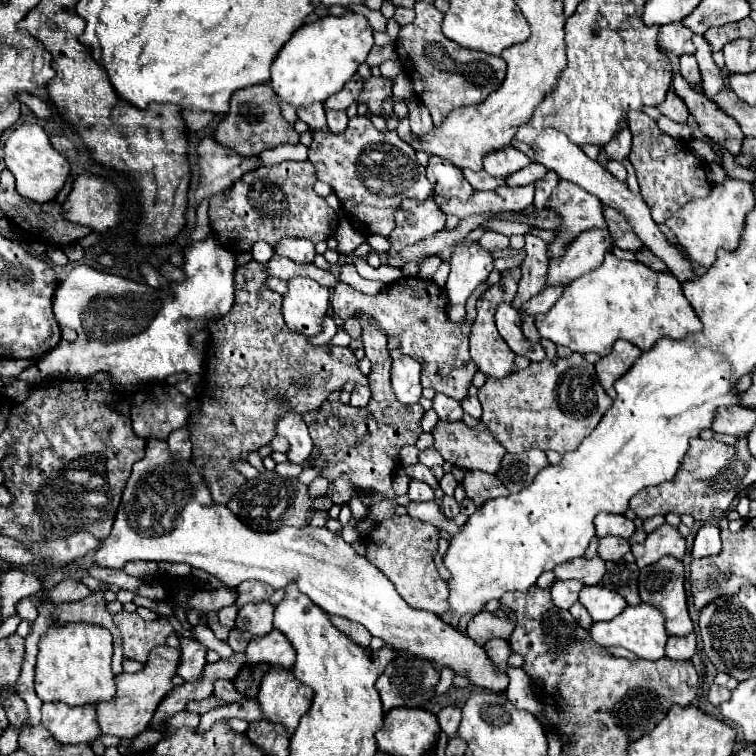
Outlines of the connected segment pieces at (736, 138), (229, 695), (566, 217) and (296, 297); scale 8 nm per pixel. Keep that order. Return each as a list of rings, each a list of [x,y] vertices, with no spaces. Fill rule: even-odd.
[[[679,73],[673,77],[673,89],[675,93],[685,101],[689,113],[697,119],[701,131],[713,139],[717,145],[721,145],[725,151],[729,151],[733,157],[741,155],[741,145],[745,135],[739,129],[739,123],[735,123],[735,119],[727,117],[721,109],[715,107],[715,103],[711,99],[707,99],[705,95],[699,95],[693,85],[683,79]]]
[[[215,681],[215,693],[213,695],[219,697],[221,701],[227,701],[227,703],[243,699],[243,695],[239,695],[239,691],[235,689],[235,685],[231,681]]]
[[[559,181],[545,209],[553,209],[561,217],[561,225],[555,229],[557,237],[549,243],[549,259],[559,259],[575,235],[605,227],[601,201],[569,181]]]
[[[309,277],[289,281],[289,291],[283,295],[283,315],[291,331],[317,335],[323,331],[323,319],[329,309],[329,289]]]

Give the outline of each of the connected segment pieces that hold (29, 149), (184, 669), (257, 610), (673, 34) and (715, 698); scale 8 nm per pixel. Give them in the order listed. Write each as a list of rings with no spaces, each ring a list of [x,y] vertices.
[[[37,123],[19,125],[9,135],[3,151],[5,151],[5,165],[15,177],[19,195],[23,195],[31,201],[37,201],[37,203],[47,203],[47,201],[53,201],[57,197],[57,193],[63,189],[71,167],[69,167],[67,159],[51,147],[49,137]]]
[[[177,634],[177,637],[181,643],[181,663],[179,663],[177,675],[183,677],[185,681],[197,681],[205,667],[207,647],[185,635]]]
[[[269,601],[249,603],[239,611],[235,627],[241,631],[249,631],[253,637],[267,635],[273,629],[273,611],[275,605],[271,605]]]
[[[681,21],[659,27],[659,47],[663,47],[667,53],[673,53],[673,55],[695,53],[691,37],[693,33]]]
[[[711,685],[711,689],[709,689],[709,701],[711,701],[713,705],[725,703],[727,697],[731,697],[731,691],[729,691],[729,689],[719,687],[719,685]]]

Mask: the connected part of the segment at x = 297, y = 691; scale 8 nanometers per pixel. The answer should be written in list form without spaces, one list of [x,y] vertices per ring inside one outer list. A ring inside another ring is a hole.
[[[271,667],[271,671],[263,677],[263,683],[261,683],[261,689],[259,689],[259,695],[257,695],[259,703],[261,703],[261,709],[263,709],[263,717],[271,723],[281,723],[287,727],[289,733],[295,731],[295,727],[299,725],[299,719],[309,711],[311,707],[311,687],[299,683],[293,675],[291,675],[291,669],[283,671],[283,667]]]

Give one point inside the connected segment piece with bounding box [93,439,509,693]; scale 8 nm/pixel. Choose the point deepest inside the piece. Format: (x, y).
(166, 514)

